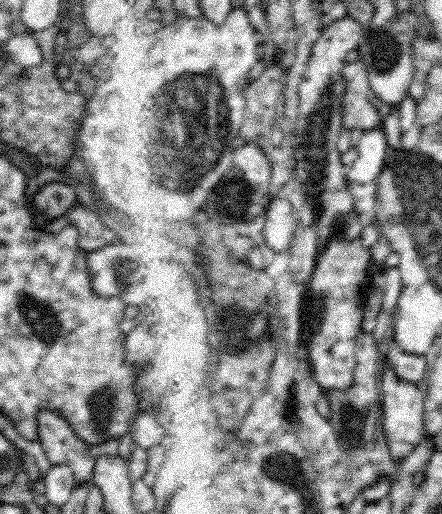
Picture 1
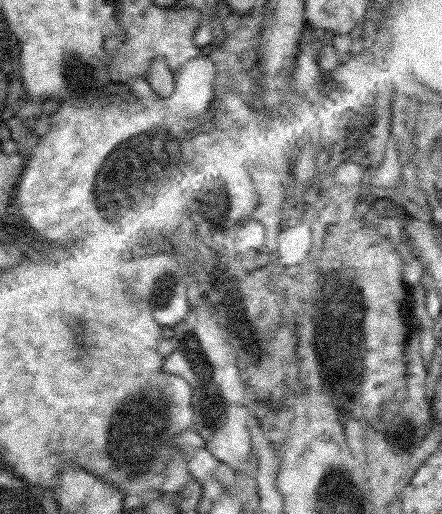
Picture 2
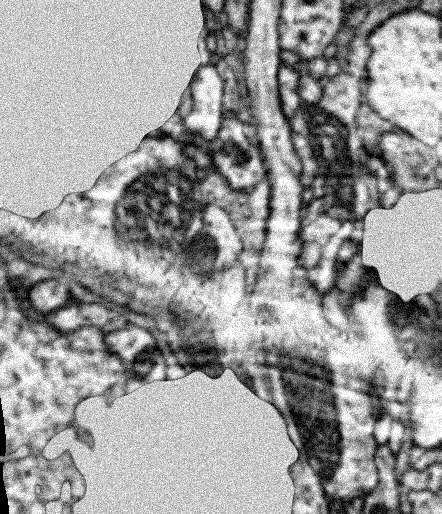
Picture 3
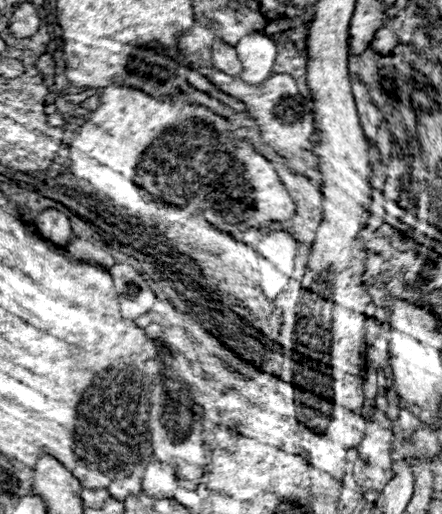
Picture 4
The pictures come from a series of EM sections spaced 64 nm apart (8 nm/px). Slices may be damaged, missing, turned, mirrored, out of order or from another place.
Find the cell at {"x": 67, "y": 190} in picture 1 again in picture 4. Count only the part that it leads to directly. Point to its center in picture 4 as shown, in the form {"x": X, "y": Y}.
{"x": 54, "y": 230}

